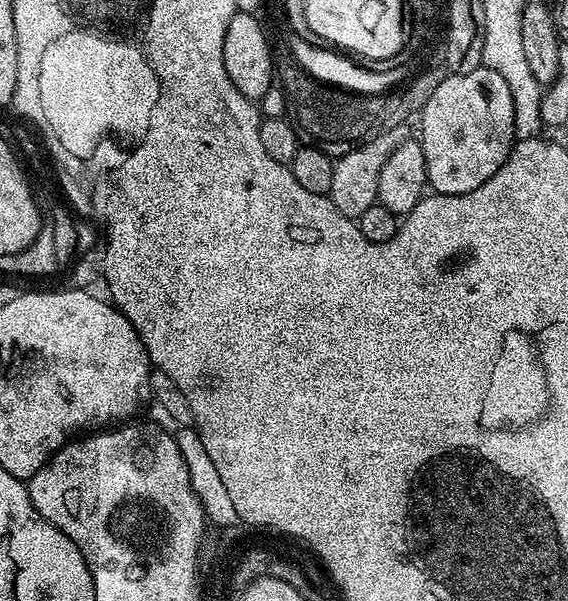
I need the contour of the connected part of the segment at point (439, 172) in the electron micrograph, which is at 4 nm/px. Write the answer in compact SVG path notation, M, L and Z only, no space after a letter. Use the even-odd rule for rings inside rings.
M484 65L476 67L471 73L463 73L462 75L446 74L440 85L431 93L431 97L427 97L427 105L419 113L420 119L421 136L419 136L419 142L425 158L425 178L428 186L439 195L462 195L463 193L471 193L471 189L479 189L479 185L483 185L483 181L491 178L509 160L509 154L513 151L513 144L517 139L515 101L511 101L511 89L507 89L507 81L503 81L503 77L499 77L499 73L487 69Z

